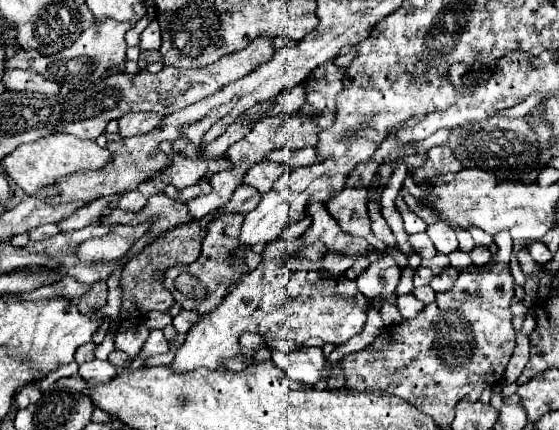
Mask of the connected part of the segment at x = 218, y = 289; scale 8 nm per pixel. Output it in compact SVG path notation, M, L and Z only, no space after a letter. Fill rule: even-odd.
M237 213L237 215L221 215L219 219L213 219L209 225L207 225L207 235L203 239L203 247L201 247L201 255L195 263L191 265L183 265L183 267L173 267L165 273L165 279L163 279L163 285L173 293L175 301L183 307L183 309L195 309L197 313L209 313L213 311L221 299L225 297L227 293L227 287L229 283L235 279L239 279L243 273L245 273L245 261L243 261L243 247L239 245L239 229L241 229L241 223L243 223L243 215ZM179 273L191 273L193 277L197 277L203 287L205 287L205 297L201 299L189 299L185 297L177 287L175 287L175 279L179 277Z

